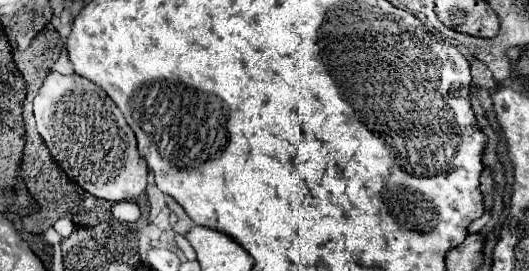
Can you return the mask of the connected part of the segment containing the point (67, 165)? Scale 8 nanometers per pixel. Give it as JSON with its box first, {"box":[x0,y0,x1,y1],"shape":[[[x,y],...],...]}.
{"box":[34,72,148,202],"shape":[[[50,72],[34,98],[36,128],[52,158],[80,188],[110,202],[134,200],[146,190],[148,166],[140,160],[136,136],[114,100],[92,80]]]}

